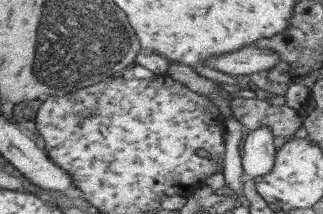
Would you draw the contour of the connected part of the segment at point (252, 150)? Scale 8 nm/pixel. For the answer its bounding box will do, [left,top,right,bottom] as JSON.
[240,127,274,177]

